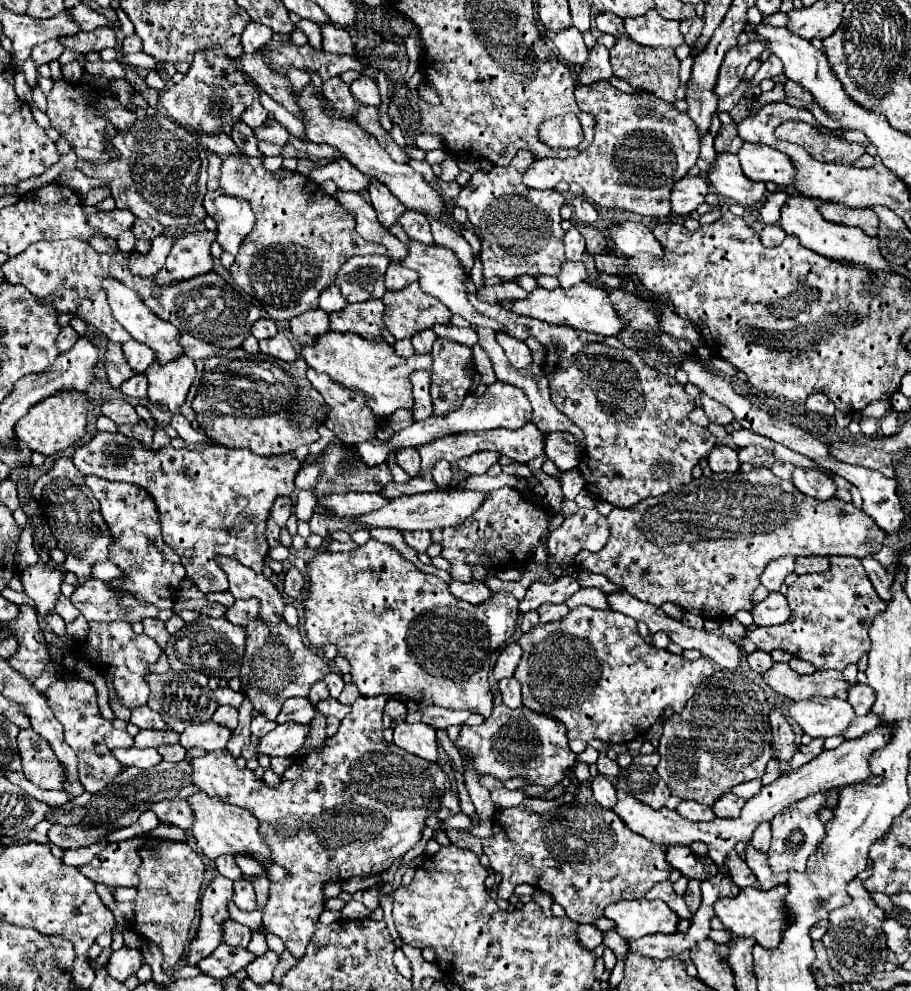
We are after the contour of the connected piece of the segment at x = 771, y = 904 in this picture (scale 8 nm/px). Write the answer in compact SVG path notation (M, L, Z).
M779 884L771 890L755 890L755 888L745 888L741 894L733 898L721 898L715 904L715 914L721 918L723 926L729 928L735 936L751 936L755 938L757 944L763 948L775 948L783 936L783 930L787 928L787 908L783 906L783 898L787 896L787 884Z

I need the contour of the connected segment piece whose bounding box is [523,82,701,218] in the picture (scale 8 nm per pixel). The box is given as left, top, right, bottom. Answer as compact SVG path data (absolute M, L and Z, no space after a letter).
M595 82L589 86L577 86L575 98L579 110L587 110L595 118L595 138L589 148L579 152L575 158L543 158L533 162L523 174L523 184L535 190L555 188L557 182L577 182L583 188L583 196L601 208L621 208L641 216L669 216L671 214L671 188L677 180L681 180L699 158L699 132L691 118L685 112L675 110L669 102L655 98L655 94L625 94L613 88L609 82Z

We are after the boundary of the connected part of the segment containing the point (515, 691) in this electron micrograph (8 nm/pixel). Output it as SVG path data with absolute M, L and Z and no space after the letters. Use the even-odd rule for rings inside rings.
M503 678L499 682L499 692L503 698L503 704L509 708L519 708L521 704L521 686L515 678Z

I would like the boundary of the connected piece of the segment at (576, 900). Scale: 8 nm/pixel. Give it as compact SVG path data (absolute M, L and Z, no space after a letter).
M585 784L573 792L571 802L563 802L549 812L533 812L523 804L513 808L497 808L493 814L493 834L483 838L481 846L489 856L491 868L501 874L501 884L497 890L499 898L509 900L517 884L535 884L537 888L549 892L551 898L567 912L567 916L579 924L595 924L595 920L603 918L603 910L613 902L643 898L649 888L661 880L667 880L673 870L659 844L631 832L615 812L603 810Z

